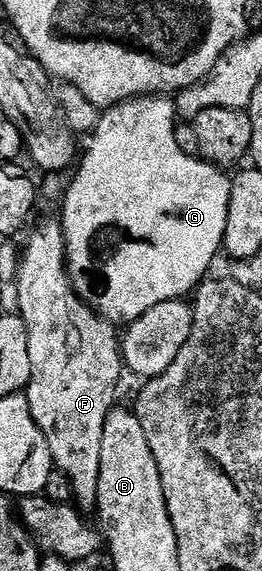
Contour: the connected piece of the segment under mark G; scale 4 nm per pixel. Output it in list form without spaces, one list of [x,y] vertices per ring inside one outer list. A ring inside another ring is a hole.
[[[166,95],[139,97],[105,110],[99,116],[98,125],[92,132],[90,140],[93,140],[86,149],[86,155],[81,156],[80,165],[82,163],[82,167],[75,175],[74,182],[73,179],[69,182],[60,201],[60,205],[62,205],[60,224],[66,240],[66,268],[70,271],[70,281],[74,284],[74,290],[82,296],[83,301],[89,303],[97,311],[99,317],[104,317],[107,321],[117,323],[122,327],[129,326],[130,322],[140,319],[140,315],[144,315],[144,311],[152,311],[152,307],[156,307],[160,303],[176,301],[193,294],[209,274],[206,272],[209,271],[214,256],[217,255],[218,249],[220,253],[226,240],[231,178],[218,166],[203,161],[199,156],[189,157],[184,151],[180,151],[179,144],[174,138],[175,126],[176,105]]]

